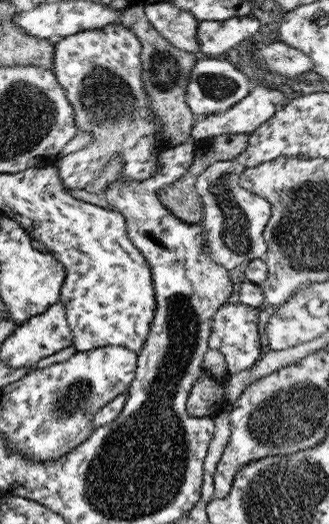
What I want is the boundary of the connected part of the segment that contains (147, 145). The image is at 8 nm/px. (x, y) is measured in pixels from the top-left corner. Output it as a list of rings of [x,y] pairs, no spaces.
[[[120,21],[106,24],[82,32],[62,37],[56,41],[53,71],[58,82],[66,89],[66,97],[70,99],[75,112],[75,122],[80,132],[91,132],[93,144],[86,149],[63,155],[57,165],[57,172],[64,188],[84,189],[94,178],[105,169],[108,159],[120,155],[124,159],[125,168],[121,178],[116,182],[139,182],[153,176],[158,165],[158,152],[163,148],[170,148],[170,144],[162,145],[157,142],[157,134],[161,125],[157,122],[161,118],[154,117],[147,106],[148,96],[144,92],[141,65],[142,41],[136,37],[132,29],[124,26]]]

